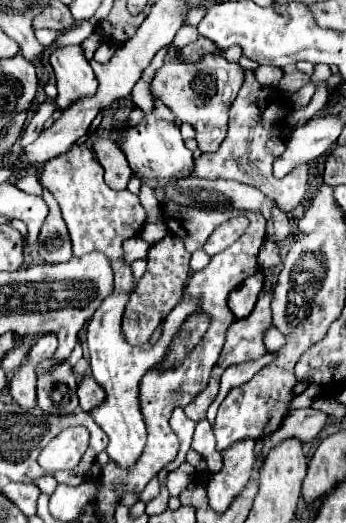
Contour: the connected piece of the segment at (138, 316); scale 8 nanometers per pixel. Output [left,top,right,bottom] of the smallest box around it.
[123,236,191,346]

